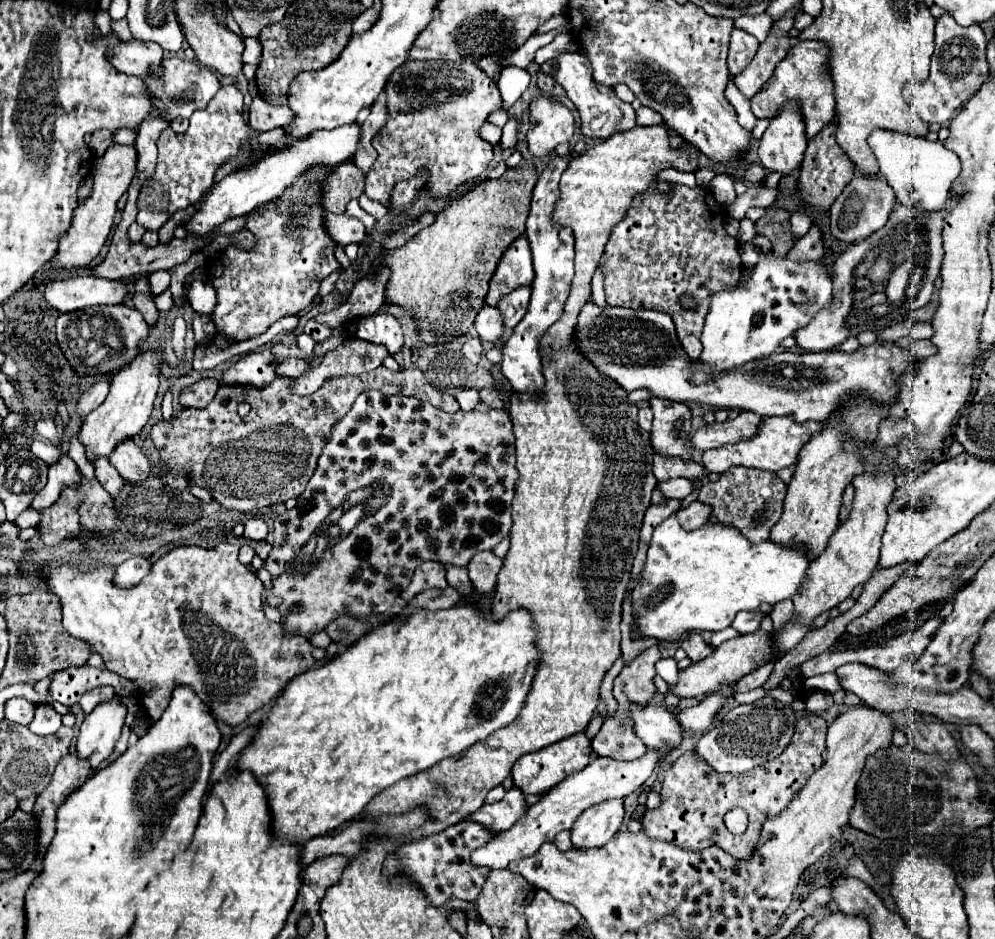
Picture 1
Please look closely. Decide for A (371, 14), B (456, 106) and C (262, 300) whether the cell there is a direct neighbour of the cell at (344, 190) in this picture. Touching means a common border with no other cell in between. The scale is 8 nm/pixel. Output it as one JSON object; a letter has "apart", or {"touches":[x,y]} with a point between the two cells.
{"A":"apart","B":{"touches":[364,183]},"C":{"touches":[322,192]}}

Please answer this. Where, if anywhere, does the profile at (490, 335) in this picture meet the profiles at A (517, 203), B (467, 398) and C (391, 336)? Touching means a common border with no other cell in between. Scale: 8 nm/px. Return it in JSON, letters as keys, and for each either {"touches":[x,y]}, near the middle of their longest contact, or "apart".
{"A":{"touches":[476,315]},"B":"apart","C":"apart"}

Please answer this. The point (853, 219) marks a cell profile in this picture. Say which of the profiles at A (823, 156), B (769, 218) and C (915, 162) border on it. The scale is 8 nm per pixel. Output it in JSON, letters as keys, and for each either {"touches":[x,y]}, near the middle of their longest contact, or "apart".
{"A":{"touches":[841,191]},"B":"apart","C":{"touches":[889,187]}}

